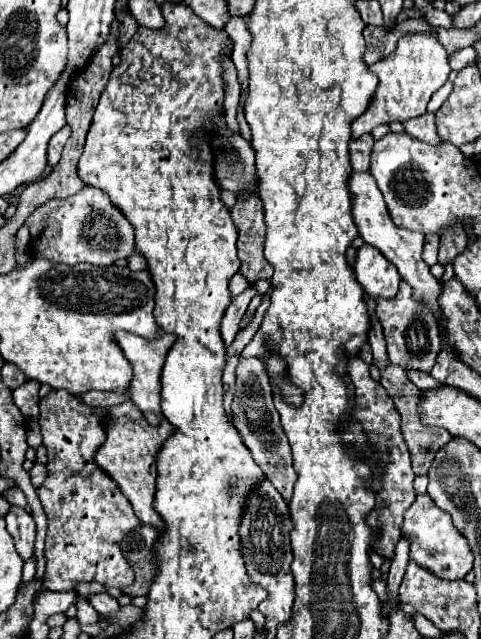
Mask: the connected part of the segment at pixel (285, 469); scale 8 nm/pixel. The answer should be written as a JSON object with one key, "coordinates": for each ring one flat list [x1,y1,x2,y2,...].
{"coordinates":[[239,358,237,370,235,370,235,394,233,394,231,412,233,412,233,426,241,434,243,442,249,448,249,452,253,454,255,462,261,466,261,470,265,470,265,476,273,482,273,486,289,502,297,474,291,464,289,442,281,428,279,414,273,406,269,376,267,376,265,364,259,358]]}

